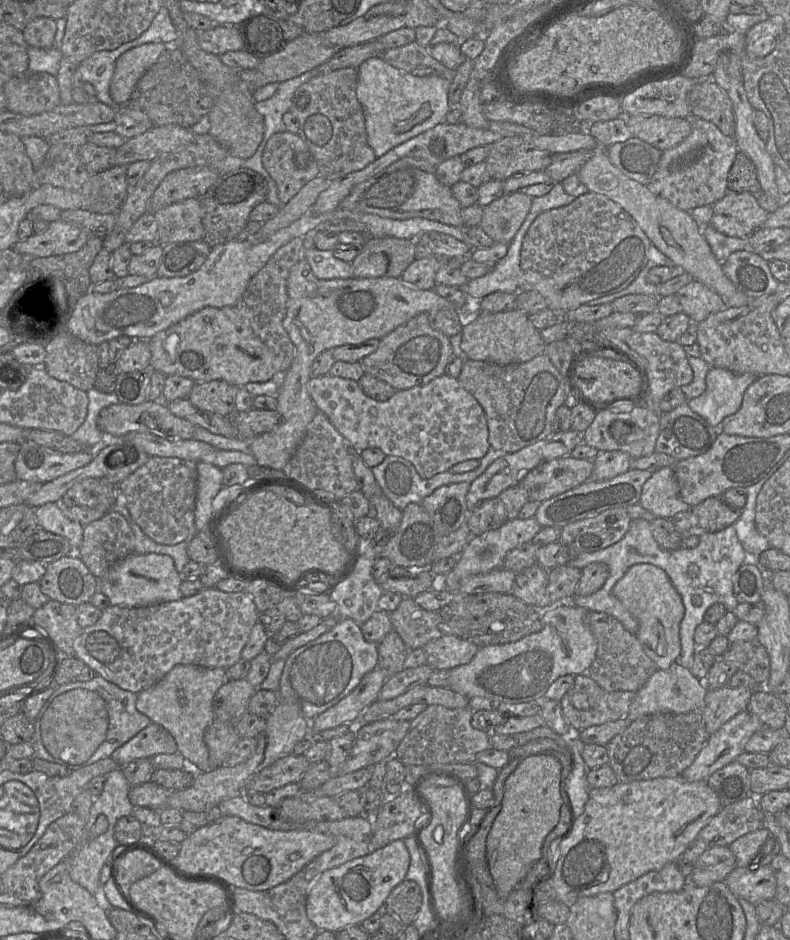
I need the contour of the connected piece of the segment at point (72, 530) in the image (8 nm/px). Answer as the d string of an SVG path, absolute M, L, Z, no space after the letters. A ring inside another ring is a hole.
M48 503L35 511L39 528L65 537L77 553L82 544L84 526L69 519L60 503Z

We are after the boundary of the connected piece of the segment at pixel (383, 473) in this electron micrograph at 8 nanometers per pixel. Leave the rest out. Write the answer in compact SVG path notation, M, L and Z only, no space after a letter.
M490 446L489 451L479 460L479 465L474 470L464 473L453 473L449 470L436 474L429 479L422 478L411 462L402 457L394 455L386 455L383 462L372 467L371 470L384 495L393 503L395 507L403 510L410 503L421 503L424 498L432 494L441 486L460 482L472 483L488 468L492 462L505 454L507 454L507 452L493 449Z

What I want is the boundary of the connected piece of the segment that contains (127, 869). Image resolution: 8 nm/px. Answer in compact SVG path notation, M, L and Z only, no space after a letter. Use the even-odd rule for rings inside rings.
M133 851L119 861L117 879L124 892L131 898L130 888L132 884L151 875L160 867L159 862L145 851Z

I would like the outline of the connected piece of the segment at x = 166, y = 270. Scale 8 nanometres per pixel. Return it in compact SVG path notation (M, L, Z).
M203 241L172 242L162 245L156 277L184 277L198 270L211 248Z

